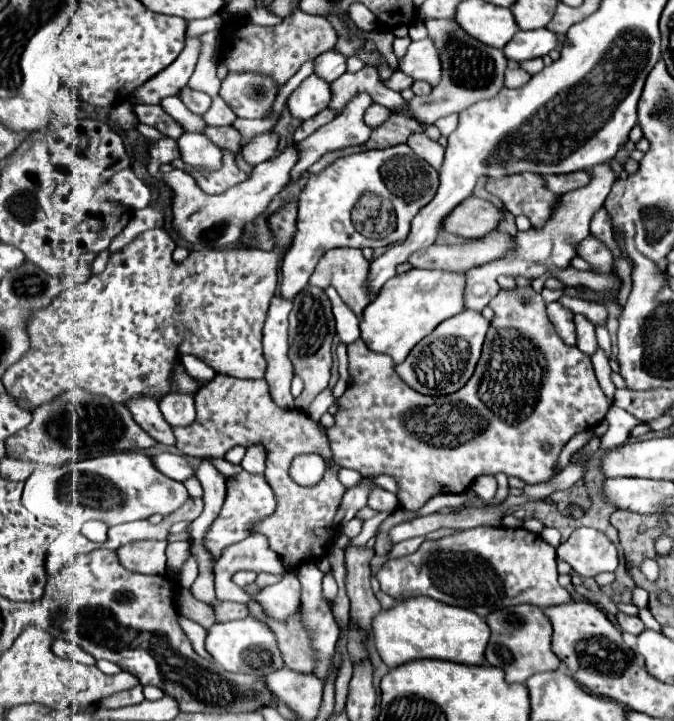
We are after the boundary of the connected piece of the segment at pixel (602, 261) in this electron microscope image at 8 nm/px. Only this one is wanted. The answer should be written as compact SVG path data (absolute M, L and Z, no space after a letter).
M588 235L580 247L578 247L578 257L586 259L596 273L608 273L614 271L614 257L608 251L608 247L604 243L600 243L596 237Z

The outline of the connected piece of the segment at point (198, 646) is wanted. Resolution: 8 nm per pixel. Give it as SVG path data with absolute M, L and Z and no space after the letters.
M180 617L180 625L182 625L184 633L188 635L188 639L192 641L194 649L196 649L204 659L212 661L212 657L210 657L210 653L206 651L206 645L204 645L204 641L206 641L206 629L204 629L204 627L200 627L200 625L198 625L198 623L194 623L194 621L184 619L184 617Z

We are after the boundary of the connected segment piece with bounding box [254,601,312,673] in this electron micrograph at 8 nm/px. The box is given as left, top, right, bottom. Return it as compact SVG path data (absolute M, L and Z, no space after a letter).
M254 601L254 617L270 625L276 633L288 669L296 673L312 673L312 641L308 641L308 633L304 633L304 625L300 625L300 607L288 619L278 621L266 615L262 605Z

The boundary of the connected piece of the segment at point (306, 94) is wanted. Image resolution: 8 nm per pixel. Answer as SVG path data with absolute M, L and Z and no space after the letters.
M310 75L288 97L288 111L292 113L292 117L306 121L316 113L324 111L330 103L330 97L330 85L316 75Z

